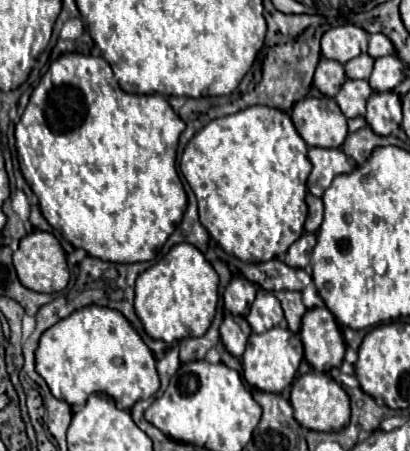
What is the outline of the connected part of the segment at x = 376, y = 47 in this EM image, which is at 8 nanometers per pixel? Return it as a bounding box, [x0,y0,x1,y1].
[368,34,394,58]

